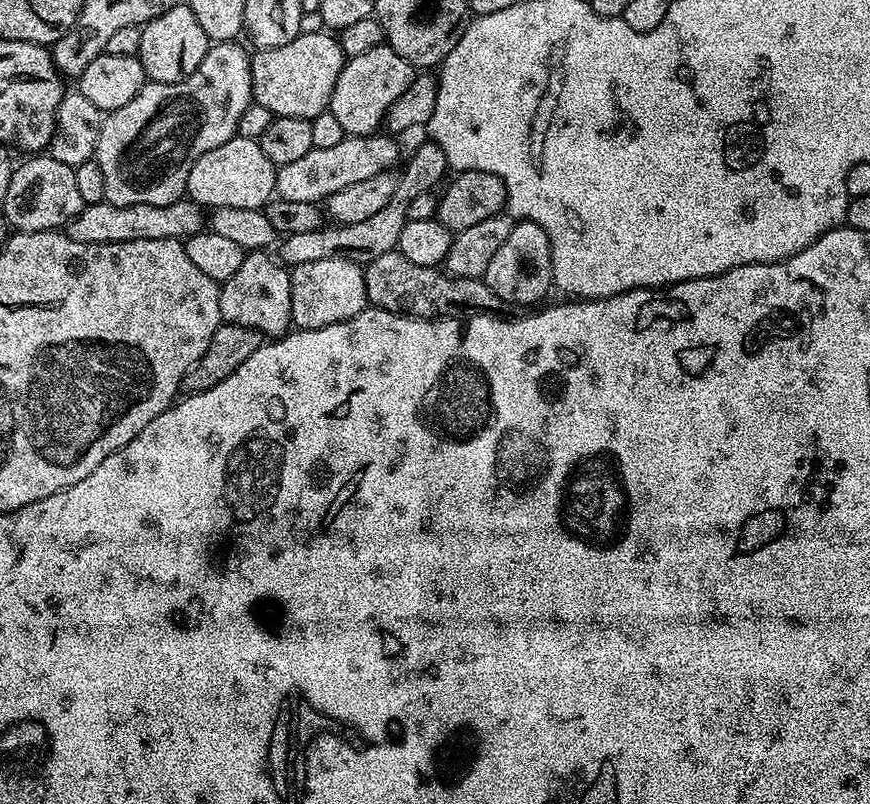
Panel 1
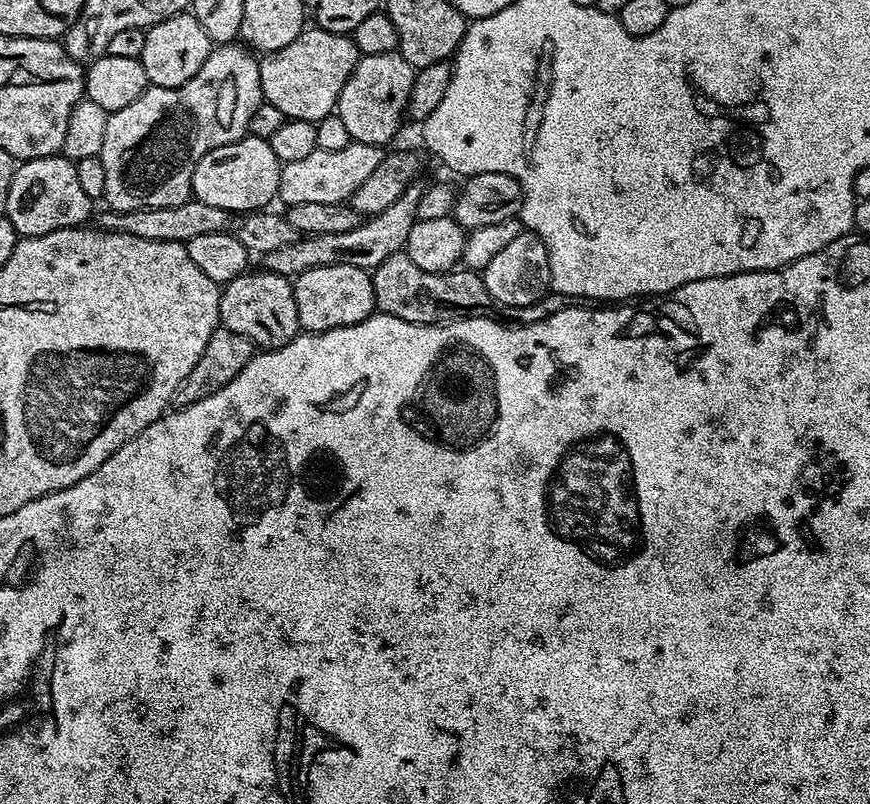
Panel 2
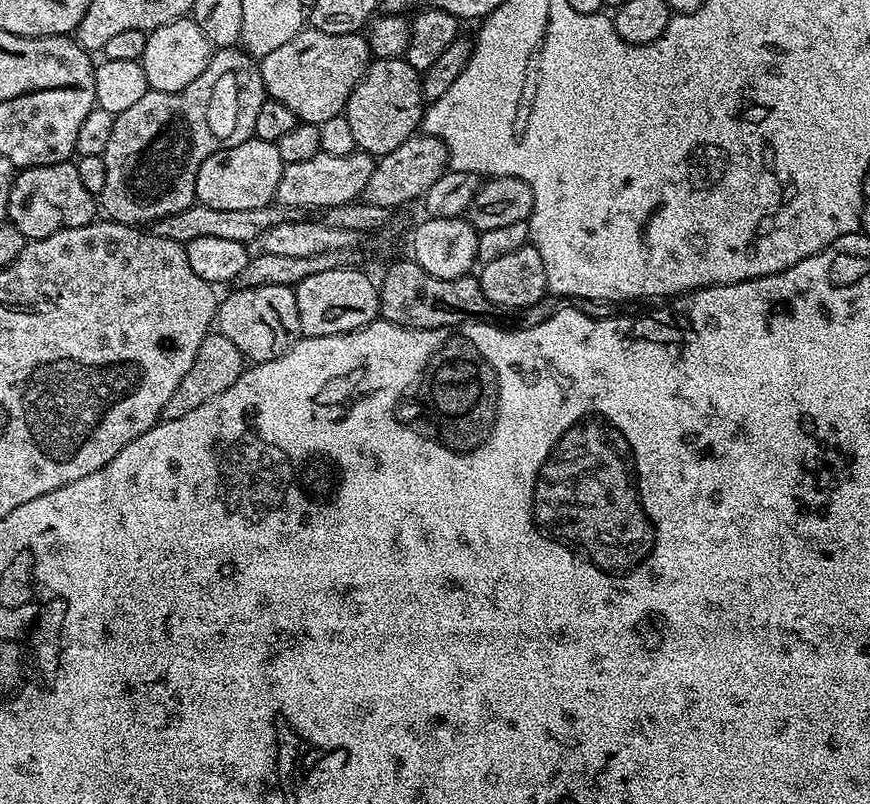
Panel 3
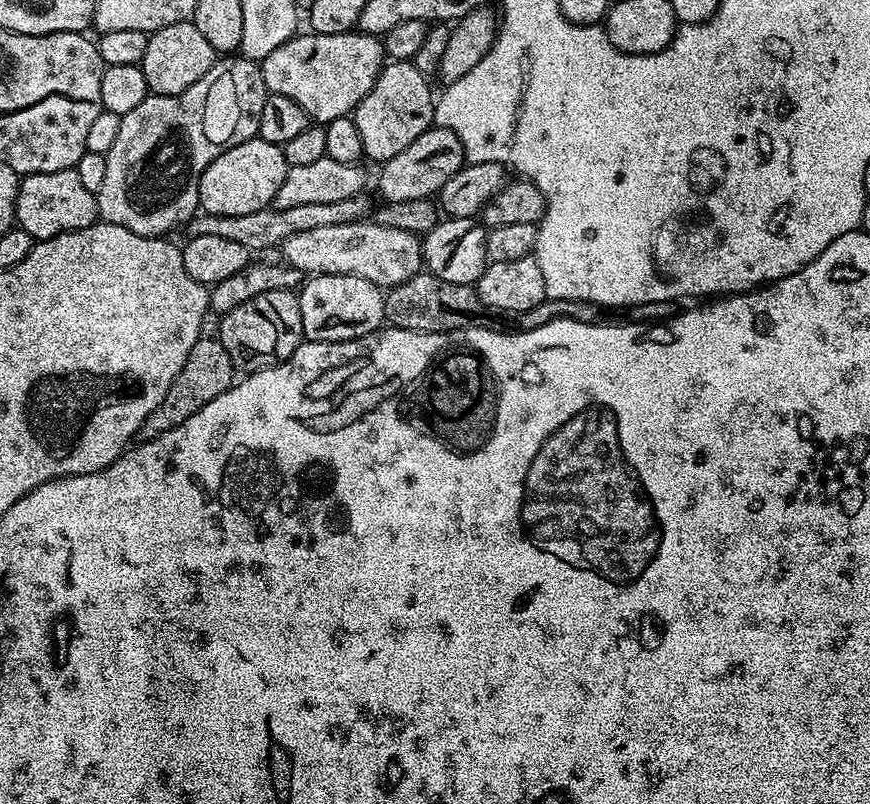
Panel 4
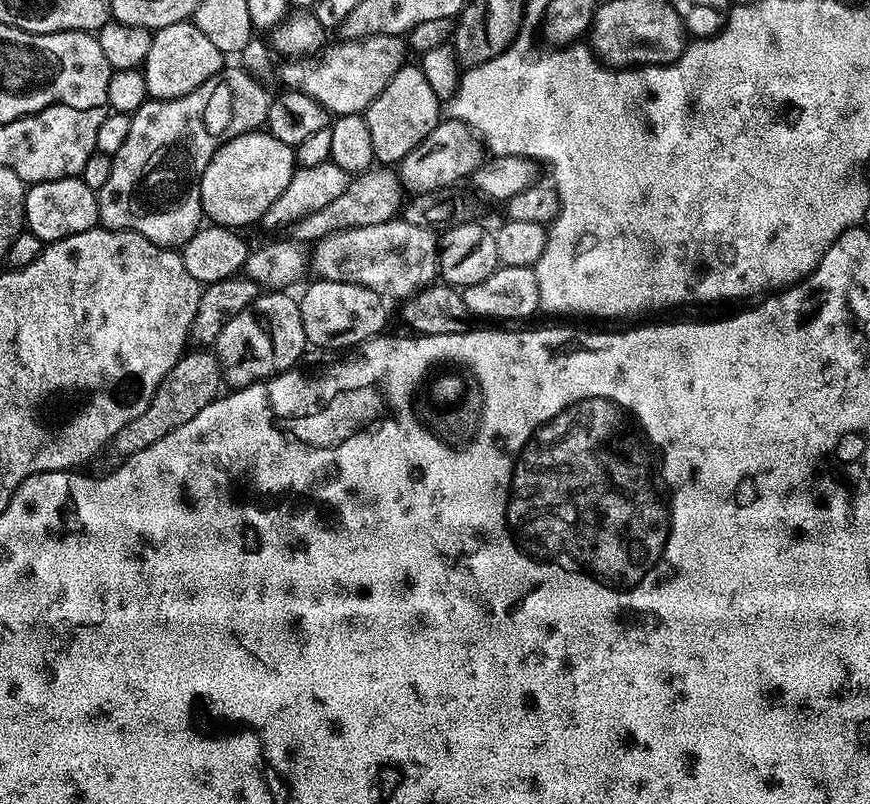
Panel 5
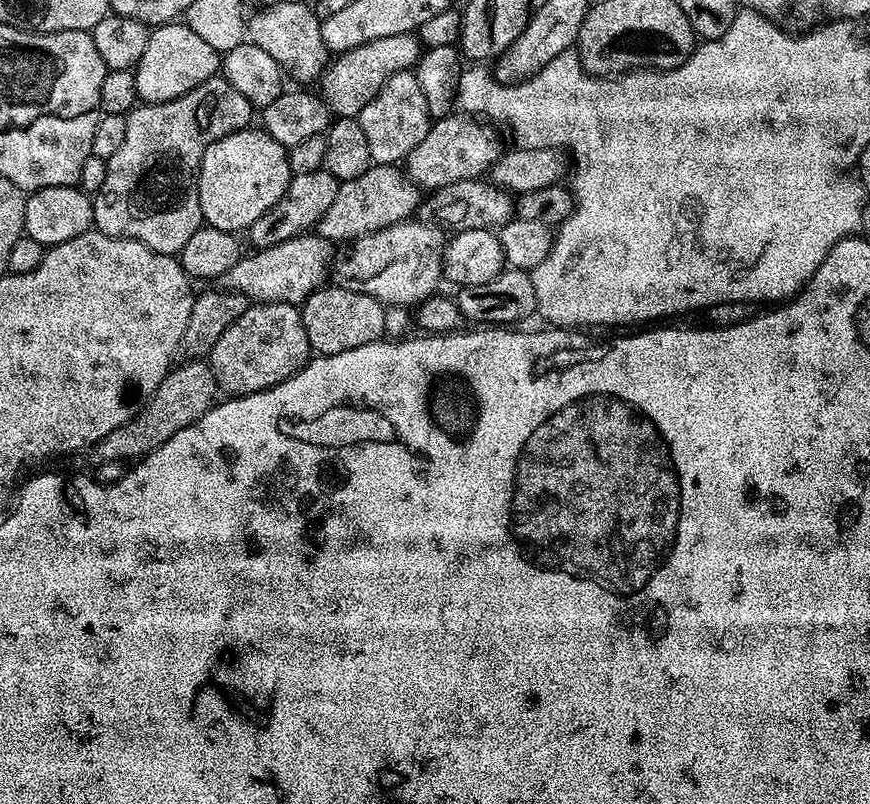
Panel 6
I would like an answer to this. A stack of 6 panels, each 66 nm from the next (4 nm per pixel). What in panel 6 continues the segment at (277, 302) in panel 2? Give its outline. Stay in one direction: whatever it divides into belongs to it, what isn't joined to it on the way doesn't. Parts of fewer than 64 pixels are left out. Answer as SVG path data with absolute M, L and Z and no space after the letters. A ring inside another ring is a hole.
M253 303L238 318L238 322L231 324L214 342L210 353L212 373L216 379L216 387L221 393L233 396L249 396L252 392L261 392L267 388L273 388L275 384L281 384L286 378L295 376L310 359L310 349L304 323L300 317L300 308L294 304L265 304Z

